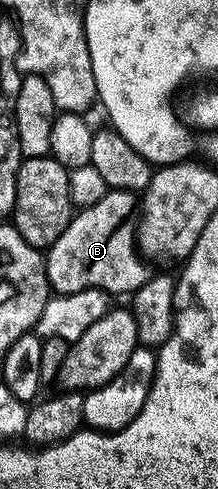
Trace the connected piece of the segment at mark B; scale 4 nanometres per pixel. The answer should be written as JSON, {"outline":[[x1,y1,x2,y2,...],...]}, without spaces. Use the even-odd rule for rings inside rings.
{"outline":[[107,190,96,205,81,208,68,229,45,252,46,272,57,294,71,295,84,289,100,289,111,296,129,296,148,278,147,264,136,246,136,216,140,199,133,191]]}

